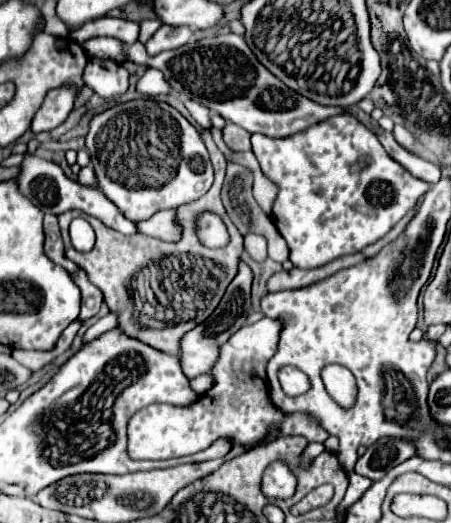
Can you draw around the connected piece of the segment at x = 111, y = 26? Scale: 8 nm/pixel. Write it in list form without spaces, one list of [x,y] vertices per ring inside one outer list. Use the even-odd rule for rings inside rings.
[[[99,17],[85,23],[81,29],[71,31],[71,37],[77,43],[83,43],[91,37],[101,37],[101,35],[119,39],[123,45],[131,45],[139,37],[139,23],[127,21],[127,19],[115,19],[115,17]]]

